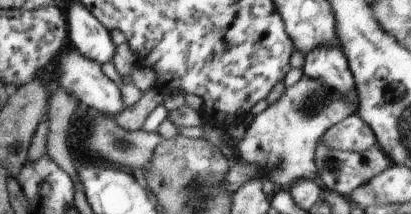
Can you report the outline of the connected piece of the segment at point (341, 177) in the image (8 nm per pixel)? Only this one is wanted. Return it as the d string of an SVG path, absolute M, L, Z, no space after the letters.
M324 141L318 143L314 162L317 168L317 175L327 189L349 197L359 186L365 185L373 178L379 177L388 167L391 167L392 160L383 152L379 144L371 146L363 153L354 151L339 151L325 146Z

